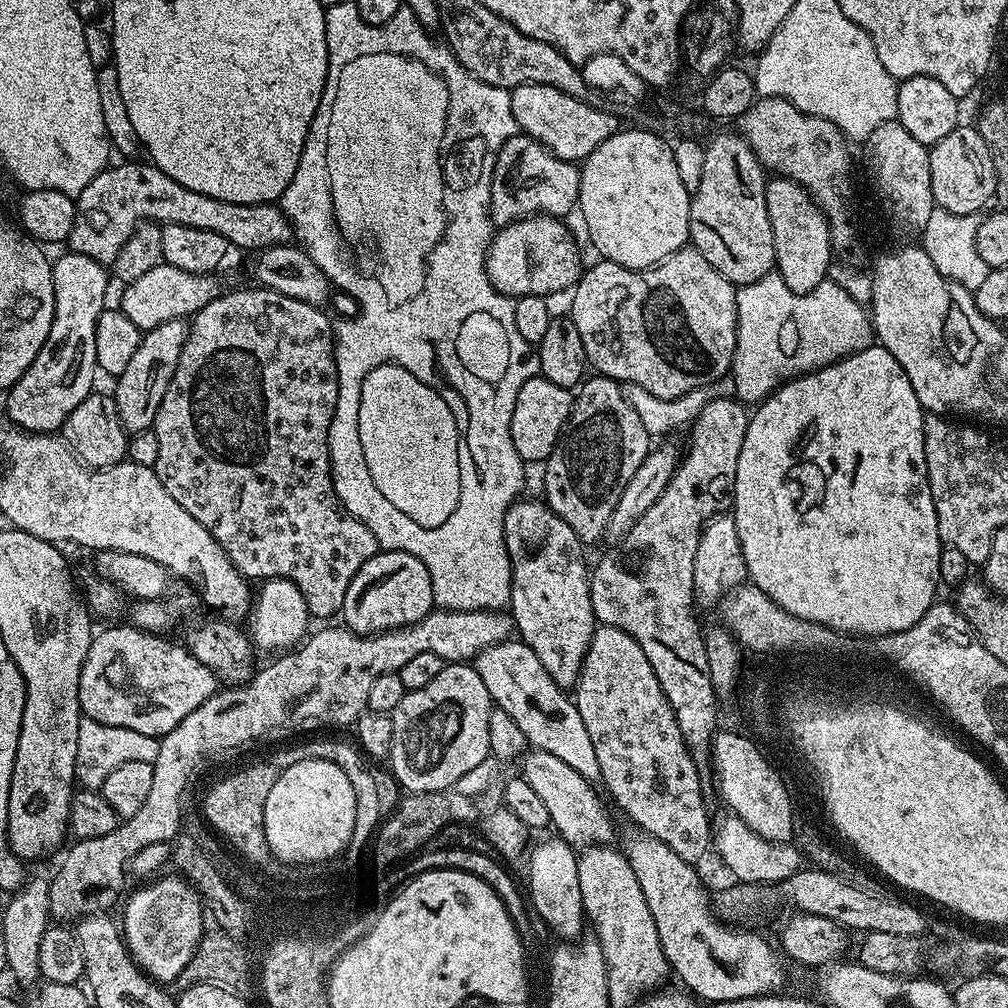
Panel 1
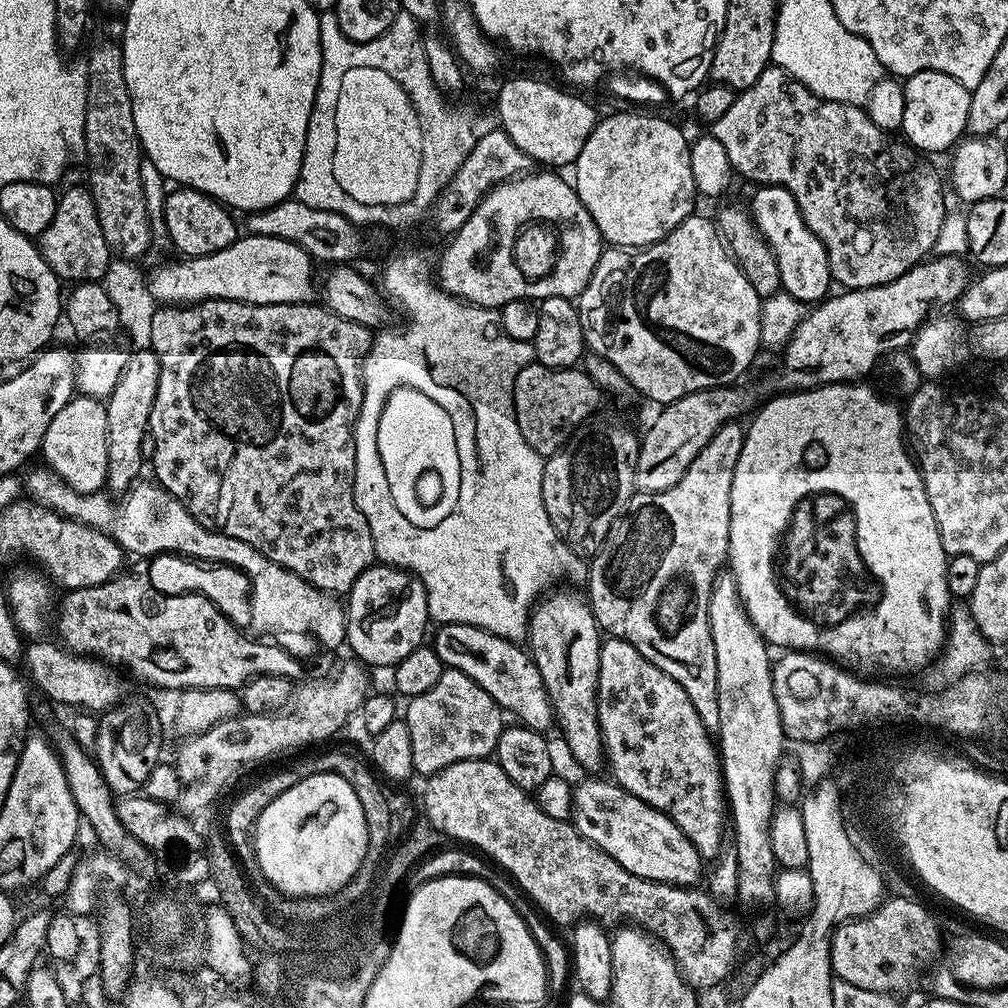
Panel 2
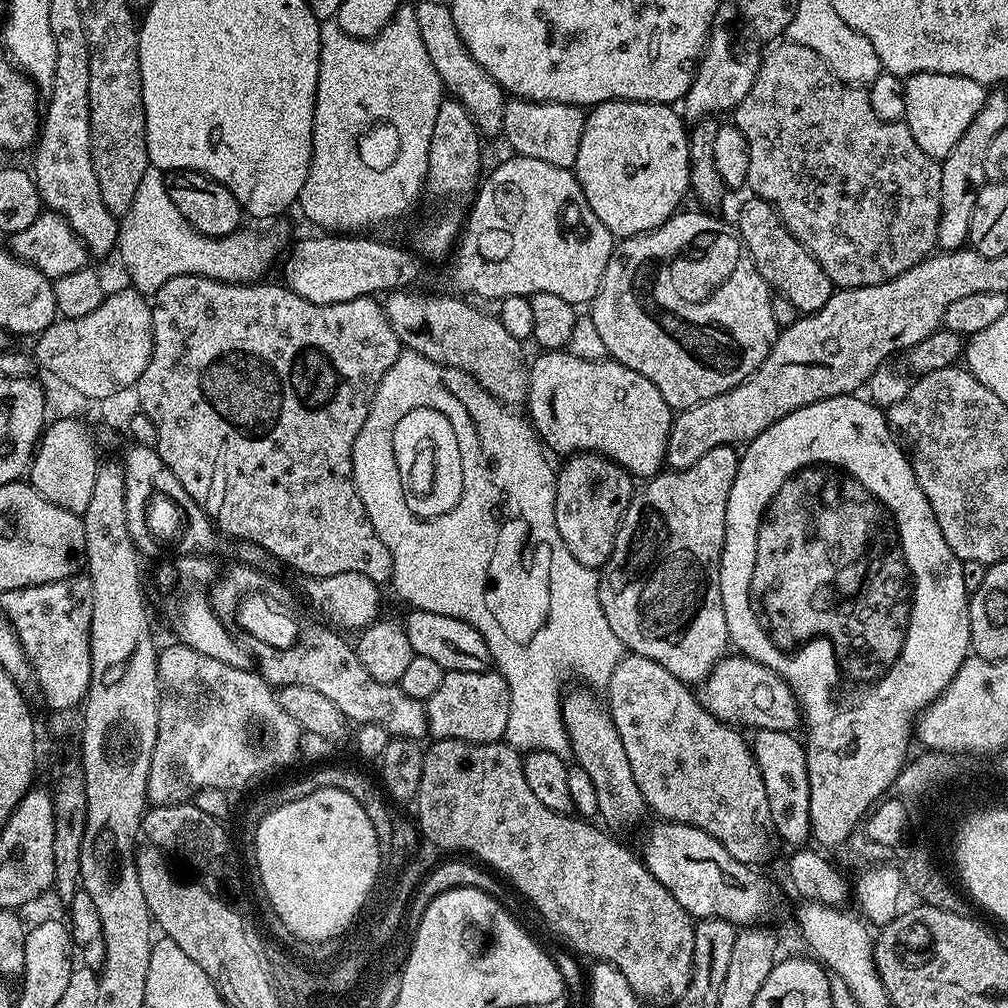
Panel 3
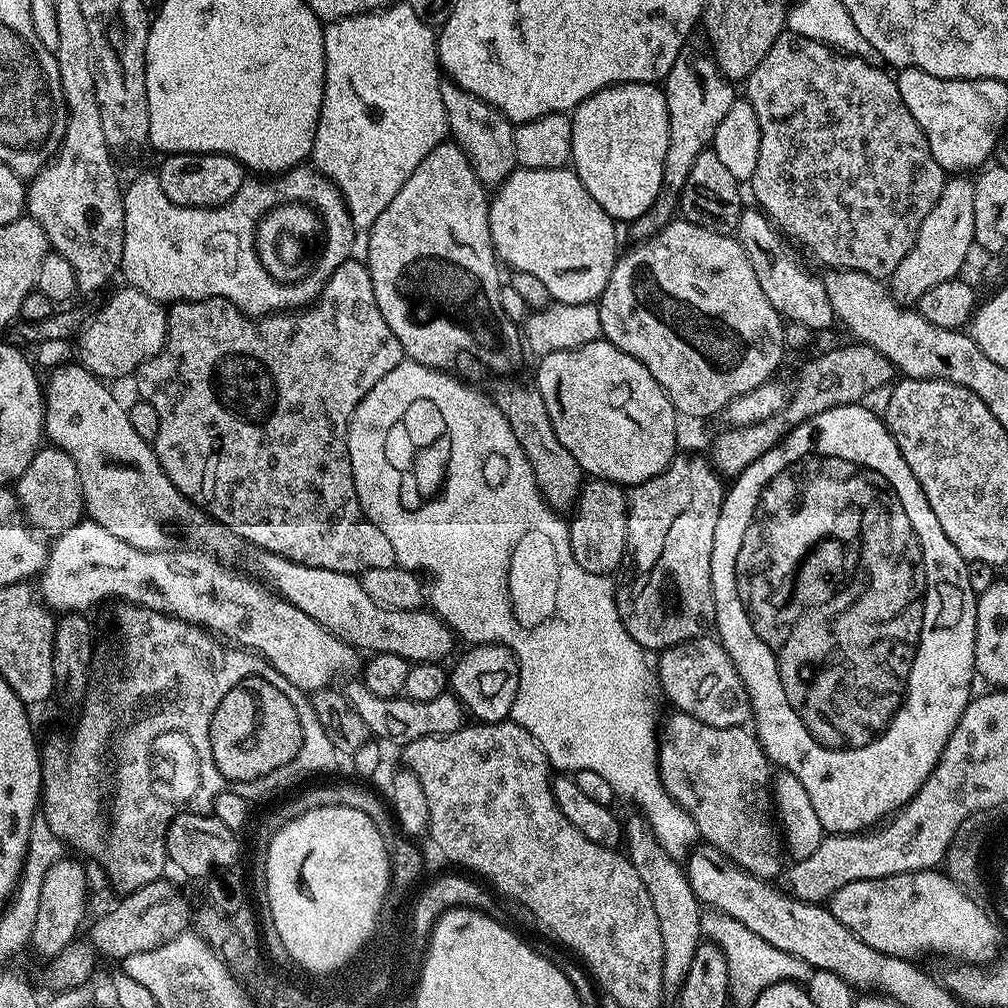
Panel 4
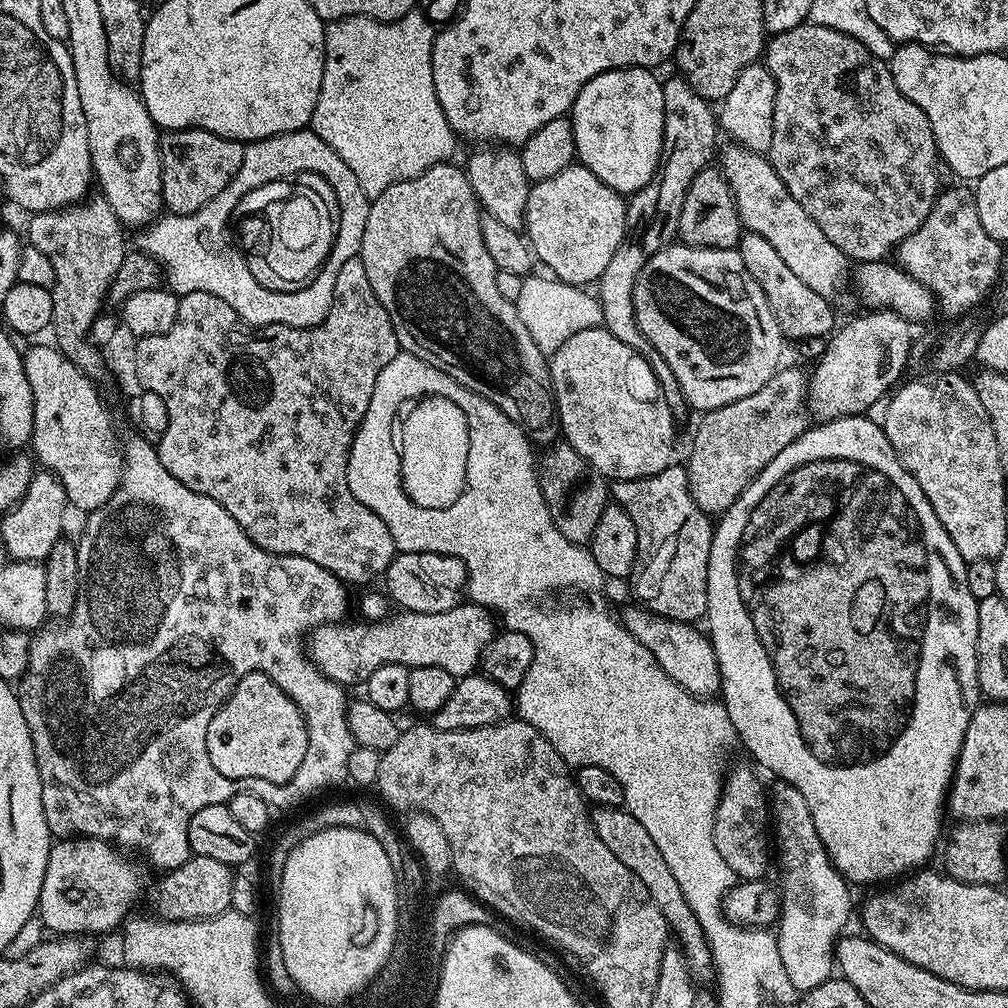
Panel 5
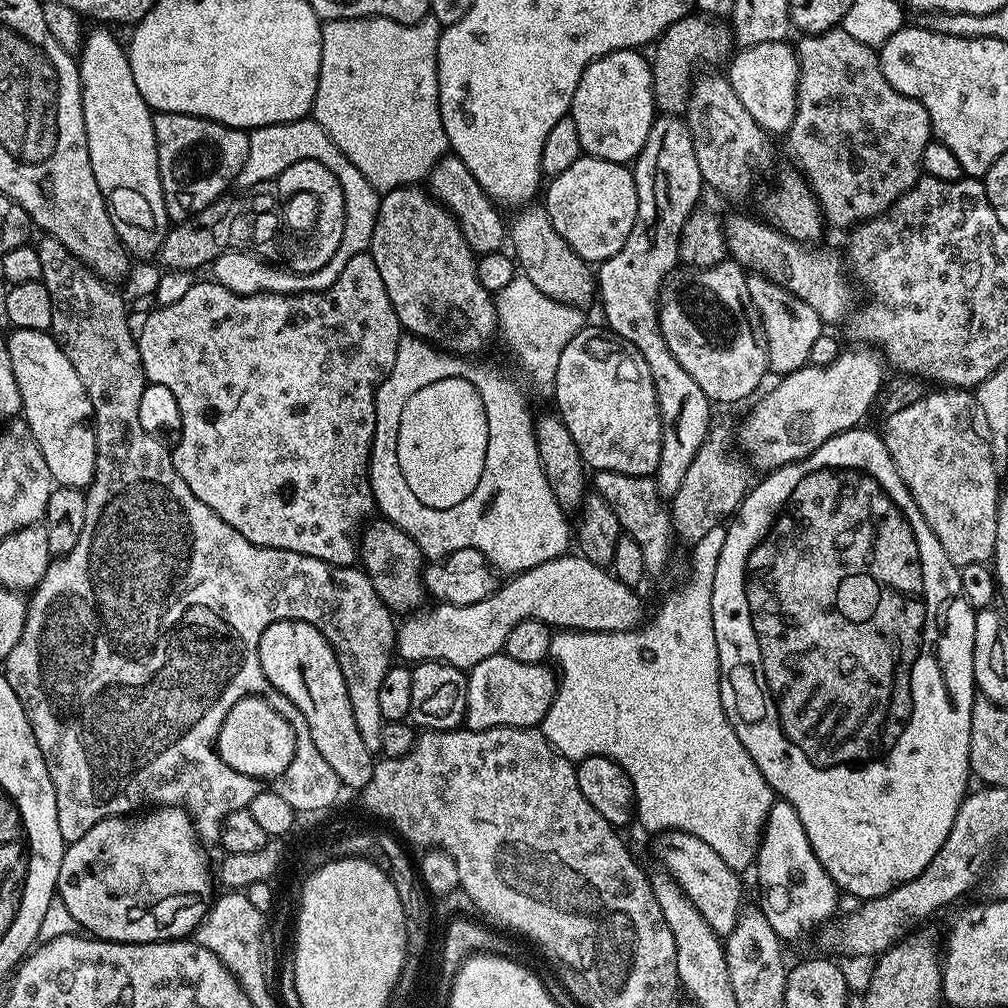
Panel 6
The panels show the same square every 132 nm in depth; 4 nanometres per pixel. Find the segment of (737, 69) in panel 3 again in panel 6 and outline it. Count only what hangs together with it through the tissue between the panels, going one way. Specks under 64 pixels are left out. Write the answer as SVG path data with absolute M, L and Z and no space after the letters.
M657 115L656 121L650 126L650 134L646 134L646 146L637 154L632 177L636 179L638 190L638 218L634 218L634 230L630 230L630 238L626 238L626 246L618 250L609 260L603 261L598 268L598 304L604 307L603 323L611 331L617 332L626 342L630 342L642 354L646 366L650 370L650 378L654 382L656 401L662 422L662 454L658 458L658 466L654 479L660 495L671 498L678 494L678 486L686 478L686 469L694 462L694 454L702 446L708 436L708 430L713 423L713 401L702 394L702 386L678 366L678 358L670 354L670 346L662 338L660 329L660 286L677 267L680 255L678 242L680 231L691 212L696 211L700 191L705 191L706 185L702 178L702 170L698 170L698 157L694 154L694 142L685 121L680 116Z

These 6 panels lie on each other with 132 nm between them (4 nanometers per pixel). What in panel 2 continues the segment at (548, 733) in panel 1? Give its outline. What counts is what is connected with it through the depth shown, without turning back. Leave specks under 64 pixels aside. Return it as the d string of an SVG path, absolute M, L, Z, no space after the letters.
M441 624L435 630L437 631L436 637L433 640L431 637L430 644L436 649L438 658L442 658L445 668L462 670L462 674L466 674L466 678L474 678L474 682L478 682L478 686L482 686L482 690L486 690L486 694L490 694L490 698L494 698L496 705L505 713L513 712L520 719L517 721L523 727L533 728L536 732L543 733L549 731L548 727L550 729L553 727L552 703L546 694L542 674L538 674L538 666L519 643L506 638L498 638L498 634L490 634L478 626L469 624Z

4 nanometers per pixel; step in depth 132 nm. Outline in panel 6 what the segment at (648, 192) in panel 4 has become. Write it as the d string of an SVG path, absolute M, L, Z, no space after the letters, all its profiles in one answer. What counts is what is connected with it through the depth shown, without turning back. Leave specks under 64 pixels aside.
M627 48L591 60L586 66L578 82L578 90L574 90L570 115L574 126L578 126L581 149L587 155L606 162L631 165L642 146L646 146L646 134L650 134L650 126L656 121L658 113L652 93L652 66L649 57L644 54L635 48Z

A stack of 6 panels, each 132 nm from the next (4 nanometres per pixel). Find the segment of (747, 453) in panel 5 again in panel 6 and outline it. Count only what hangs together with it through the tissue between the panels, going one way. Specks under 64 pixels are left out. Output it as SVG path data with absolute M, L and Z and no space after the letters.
M718 424L709 427L707 438L702 442L698 454L694 454L694 462L690 462L686 469L682 486L678 486L678 494L670 498L672 531L679 539L681 536L688 546L696 544L702 534L721 527L740 507L750 487L750 468L734 451L733 429L731 432L726 425Z

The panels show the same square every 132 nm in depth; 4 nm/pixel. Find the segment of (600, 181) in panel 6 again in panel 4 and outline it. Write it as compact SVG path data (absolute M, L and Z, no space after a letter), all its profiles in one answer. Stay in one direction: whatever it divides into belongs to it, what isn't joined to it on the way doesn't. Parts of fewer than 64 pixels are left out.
M517 167L495 189L488 206L488 221L497 261L508 263L509 269L534 274L534 278L541 280L546 290L550 290L555 303L590 304L599 301L618 259L618 224L606 214L606 210L602 210L602 206L598 206L598 202L594 202L594 198L590 198L586 186L582 186L571 167L554 170Z

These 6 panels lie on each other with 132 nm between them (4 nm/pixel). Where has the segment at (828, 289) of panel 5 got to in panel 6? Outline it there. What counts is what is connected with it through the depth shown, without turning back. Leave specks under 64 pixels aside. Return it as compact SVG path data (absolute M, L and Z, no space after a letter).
M704 76L693 83L684 121L692 135L698 170L702 170L702 178L709 189L713 188L732 200L740 200L751 190L756 170L771 166L769 133L763 132L758 122L754 122L750 112L734 94L727 77Z

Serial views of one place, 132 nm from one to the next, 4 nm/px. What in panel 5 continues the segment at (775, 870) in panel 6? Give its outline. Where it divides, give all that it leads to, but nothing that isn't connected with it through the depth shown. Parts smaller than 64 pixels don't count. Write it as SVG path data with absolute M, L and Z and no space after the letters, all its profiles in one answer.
M776 780L773 785L770 788L770 806L776 860L782 868L776 944L786 976L797 993L803 994L816 989L833 975L835 944L845 931L844 926L850 916L852 890L847 880L832 865L828 851L822 846L806 798L785 780Z

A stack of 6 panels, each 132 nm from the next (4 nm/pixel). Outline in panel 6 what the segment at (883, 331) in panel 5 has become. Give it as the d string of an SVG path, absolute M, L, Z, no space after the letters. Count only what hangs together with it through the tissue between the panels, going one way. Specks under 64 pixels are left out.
M852 346L852 349L841 350L838 354L838 358L834 358L834 362L829 364L808 364L803 368L794 370L788 376L777 379L776 385L773 386L772 392L768 392L756 405L752 408L752 413L749 414L745 420L744 425L741 426L740 432L738 428L738 448L741 453L746 457L747 463L751 465L753 469L764 468L763 470L771 470L773 468L781 468L787 464L793 464L796 460L806 458L810 454L814 454L814 450L818 450L818 446L822 446L822 442L826 442L830 438L834 438L838 434L848 432L852 428L857 427L861 423L860 420L868 411L873 411L876 404L876 396L880 392L880 388L883 387L886 381L886 361L879 351L872 346Z

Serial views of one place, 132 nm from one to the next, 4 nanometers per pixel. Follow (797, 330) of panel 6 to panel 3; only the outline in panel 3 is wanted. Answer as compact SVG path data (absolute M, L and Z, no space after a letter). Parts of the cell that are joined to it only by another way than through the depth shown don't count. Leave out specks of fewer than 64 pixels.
M749 195L747 199L736 220L734 219L734 227L740 233L746 250L754 258L758 274L762 274L773 293L794 302L800 313L820 312L834 291L834 285L826 270L822 270L810 250L806 250L806 246L802 246L802 242L798 242L798 238L790 234L790 230L786 230L780 215L770 206L770 202L754 195Z

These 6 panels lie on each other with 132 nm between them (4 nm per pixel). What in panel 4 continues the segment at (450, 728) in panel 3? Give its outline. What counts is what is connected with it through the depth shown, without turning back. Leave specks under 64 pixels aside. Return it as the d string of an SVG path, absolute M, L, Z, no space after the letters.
M478 644L467 649L460 656L460 661L450 668L450 691L452 695L460 699L465 713L473 721L481 724L496 724L500 720L507 720L511 717L514 698L518 694L518 678L520 667L516 661L516 655L506 646L501 644Z

